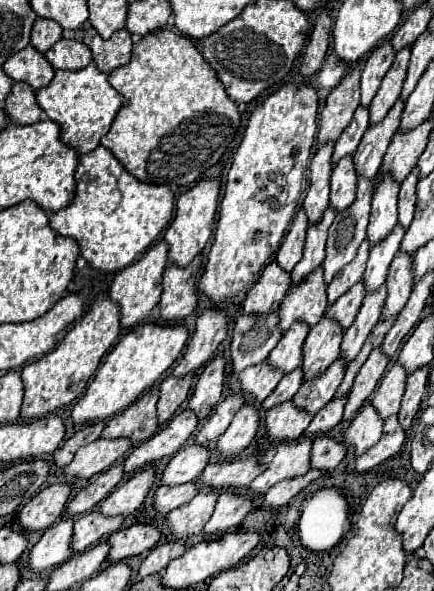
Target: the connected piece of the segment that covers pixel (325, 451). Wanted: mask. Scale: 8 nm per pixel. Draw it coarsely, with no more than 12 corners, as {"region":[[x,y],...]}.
{"region":[[328,435],[316,437],[312,469],[332,471],[348,447]]}

